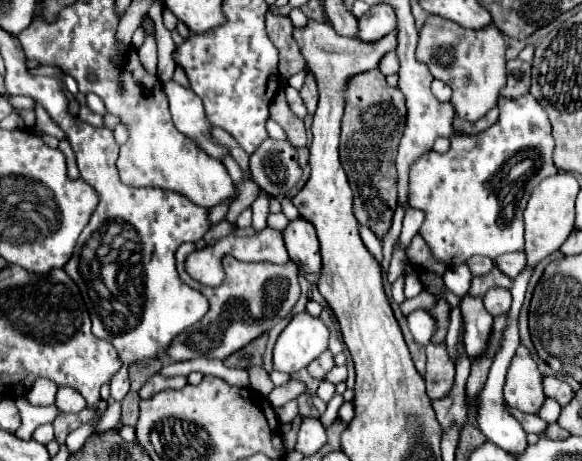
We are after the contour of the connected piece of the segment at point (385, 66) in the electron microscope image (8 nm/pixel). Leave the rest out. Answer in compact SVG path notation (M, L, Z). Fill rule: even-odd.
M388 52L386 56L382 56L378 68L380 68L380 72L382 72L384 76L396 74L396 72L398 72L398 56L396 56L396 52Z

